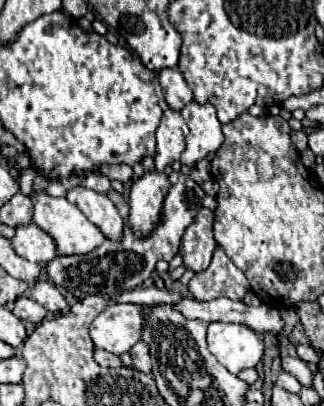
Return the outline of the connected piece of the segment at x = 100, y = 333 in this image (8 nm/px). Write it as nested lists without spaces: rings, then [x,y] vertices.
[[[109,304],[91,324],[91,338],[97,348],[111,354],[129,352],[141,338],[145,316],[151,306],[141,304]]]

